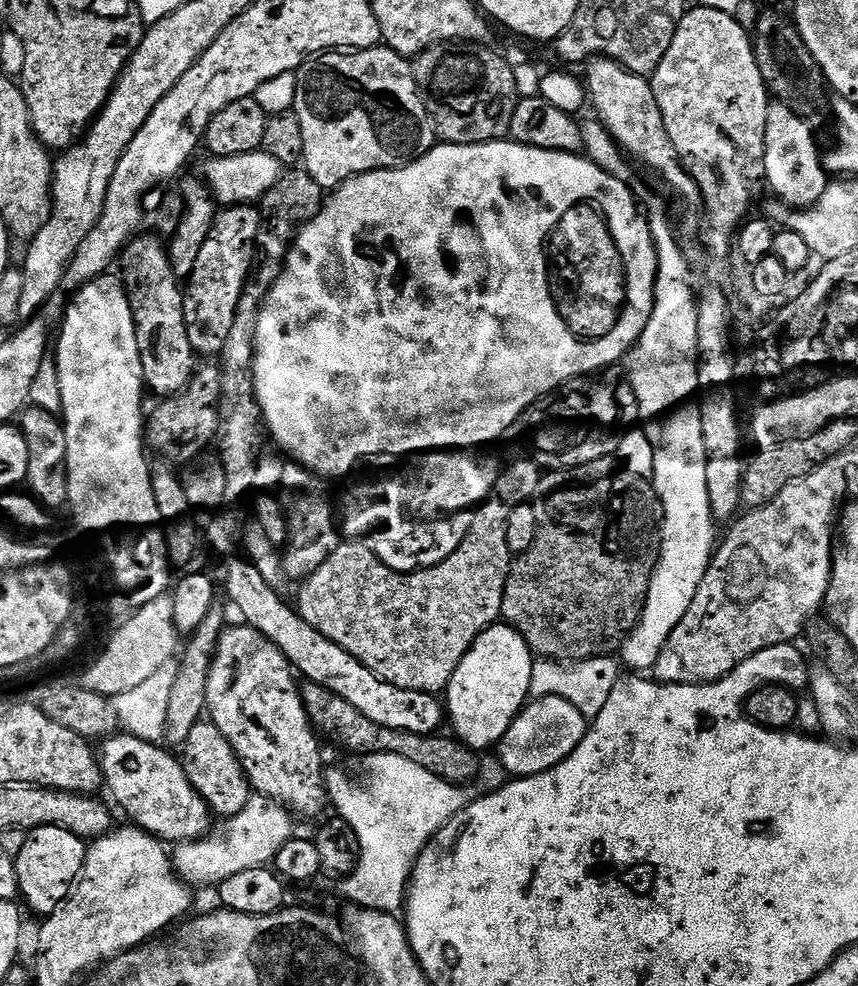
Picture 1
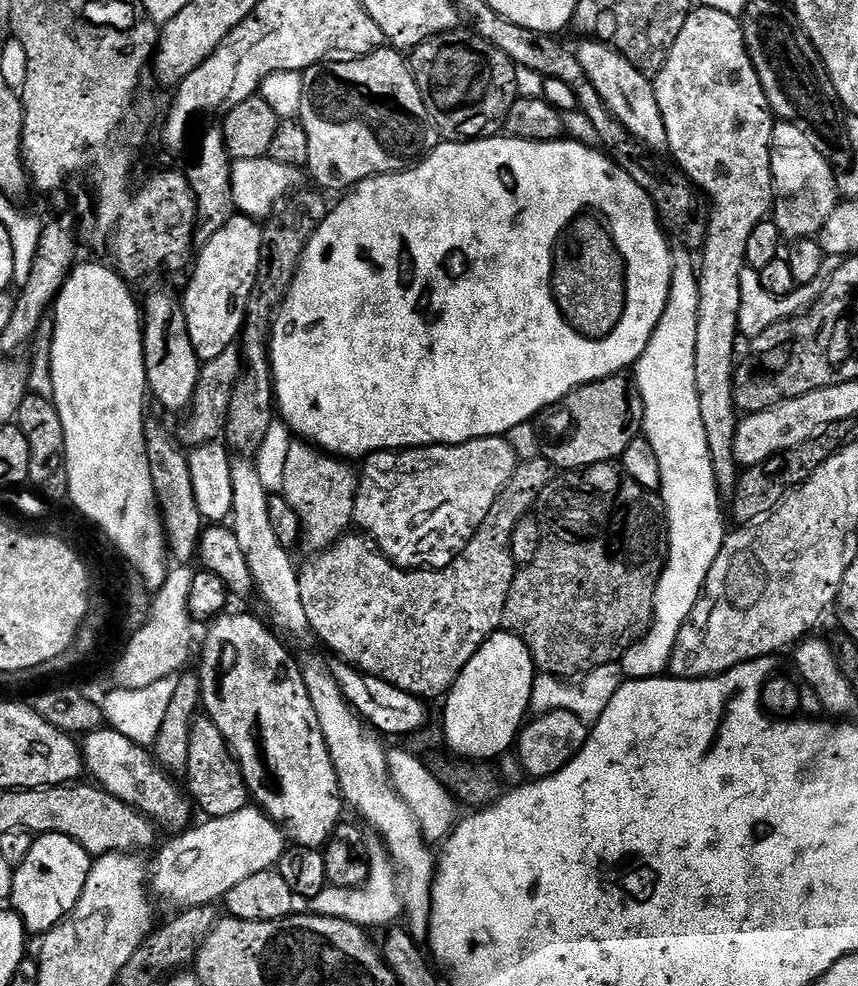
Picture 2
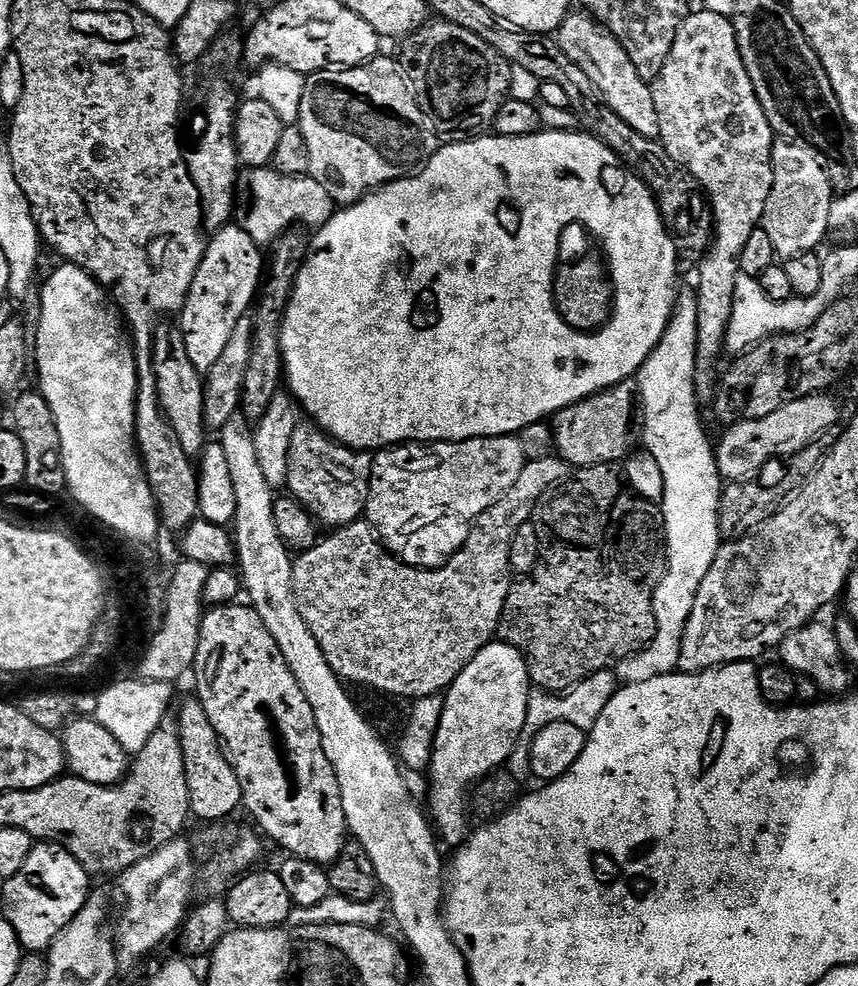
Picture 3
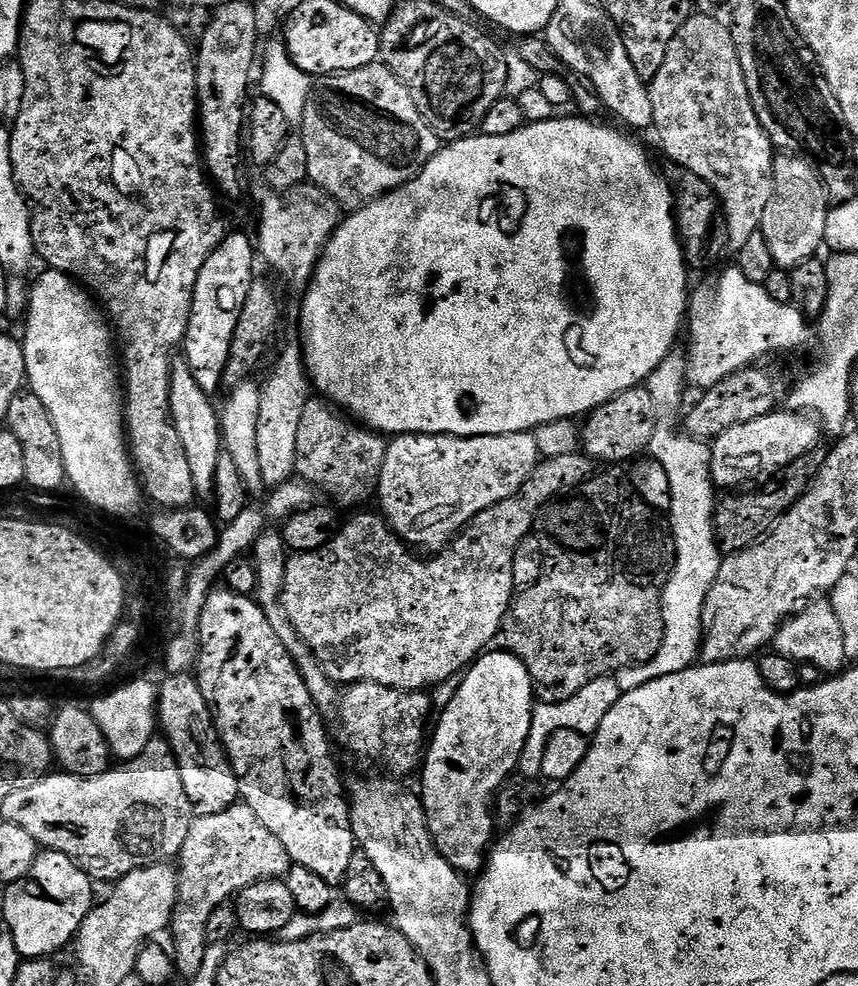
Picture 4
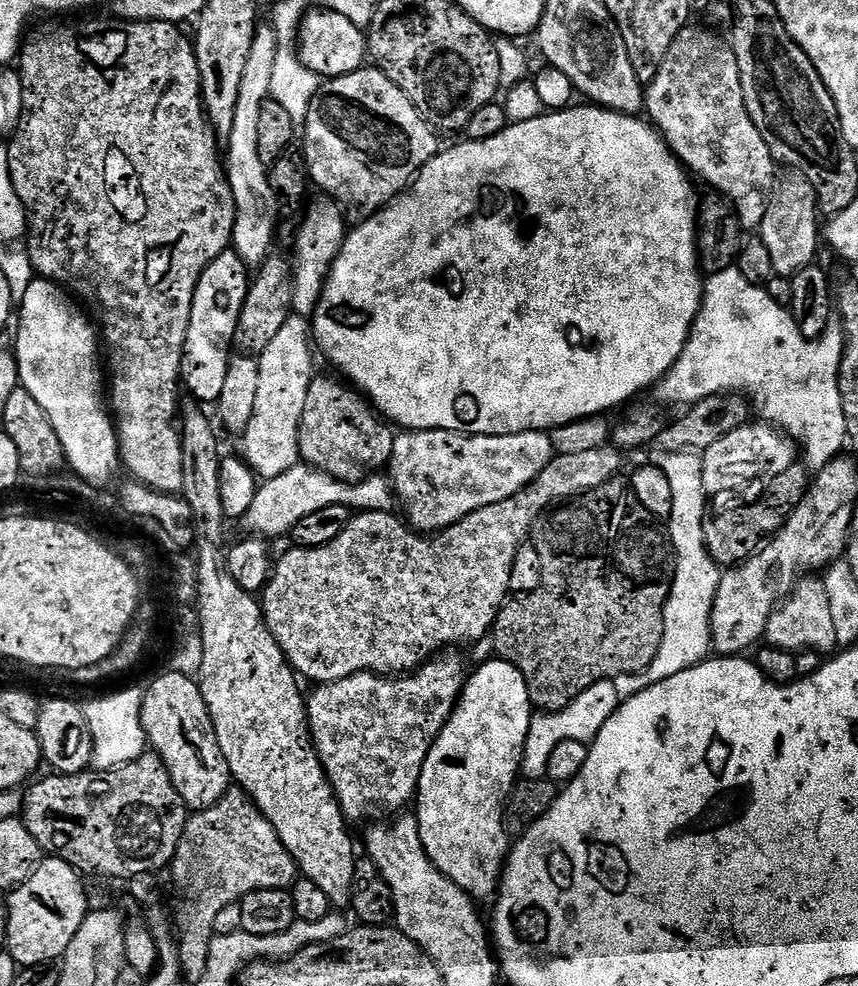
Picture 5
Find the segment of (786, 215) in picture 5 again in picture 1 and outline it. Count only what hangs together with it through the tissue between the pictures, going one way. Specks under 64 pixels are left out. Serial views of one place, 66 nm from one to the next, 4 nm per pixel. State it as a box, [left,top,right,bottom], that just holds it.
[765,103,830,210]

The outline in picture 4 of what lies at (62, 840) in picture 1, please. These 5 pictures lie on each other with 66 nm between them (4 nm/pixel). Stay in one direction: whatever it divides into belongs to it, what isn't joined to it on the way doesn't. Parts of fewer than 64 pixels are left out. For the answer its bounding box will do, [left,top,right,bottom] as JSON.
[4,851,94,960]

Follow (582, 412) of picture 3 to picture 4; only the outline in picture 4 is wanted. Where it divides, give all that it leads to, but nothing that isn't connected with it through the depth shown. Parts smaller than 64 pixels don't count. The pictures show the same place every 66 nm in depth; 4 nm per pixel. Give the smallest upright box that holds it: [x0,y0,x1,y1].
[582,387,658,466]

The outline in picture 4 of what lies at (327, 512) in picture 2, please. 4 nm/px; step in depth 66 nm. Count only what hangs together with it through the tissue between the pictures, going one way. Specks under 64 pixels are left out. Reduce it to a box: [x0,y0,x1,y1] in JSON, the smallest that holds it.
[295,398,388,504]

